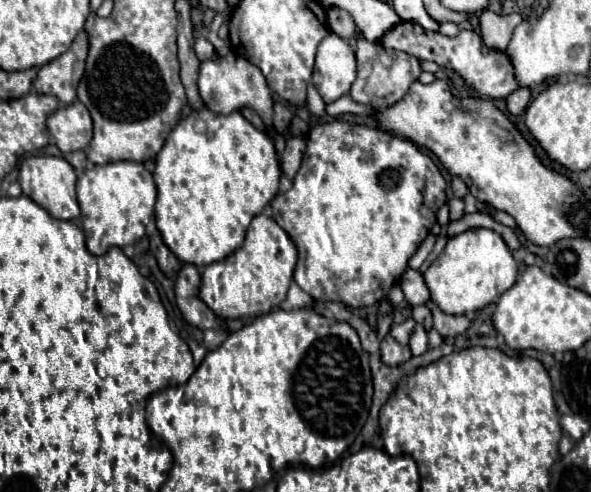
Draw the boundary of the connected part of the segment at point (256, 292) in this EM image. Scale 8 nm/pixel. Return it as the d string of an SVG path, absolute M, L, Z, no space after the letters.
M257 215L247 229L243 247L239 247L221 263L211 263L205 267L199 297L221 319L269 313L273 307L285 301L287 289L293 281L295 263L297 247L293 245L289 235L275 223L275 219Z

